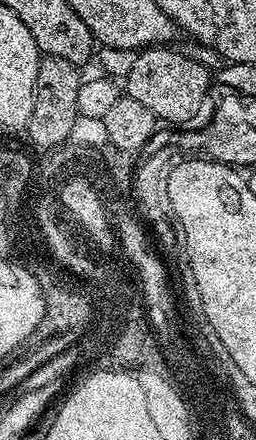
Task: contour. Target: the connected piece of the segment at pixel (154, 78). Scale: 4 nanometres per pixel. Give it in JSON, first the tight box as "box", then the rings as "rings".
{"box":[123,46,211,124],"rings":[[[154,46],[137,52],[135,62],[131,62],[131,70],[127,70],[123,78],[123,92],[135,98],[135,102],[147,106],[147,110],[151,110],[151,114],[155,114],[160,121],[181,124],[192,112],[200,110],[209,80],[211,84],[210,69],[187,58],[184,51],[177,49],[176,52],[173,46]]]}

